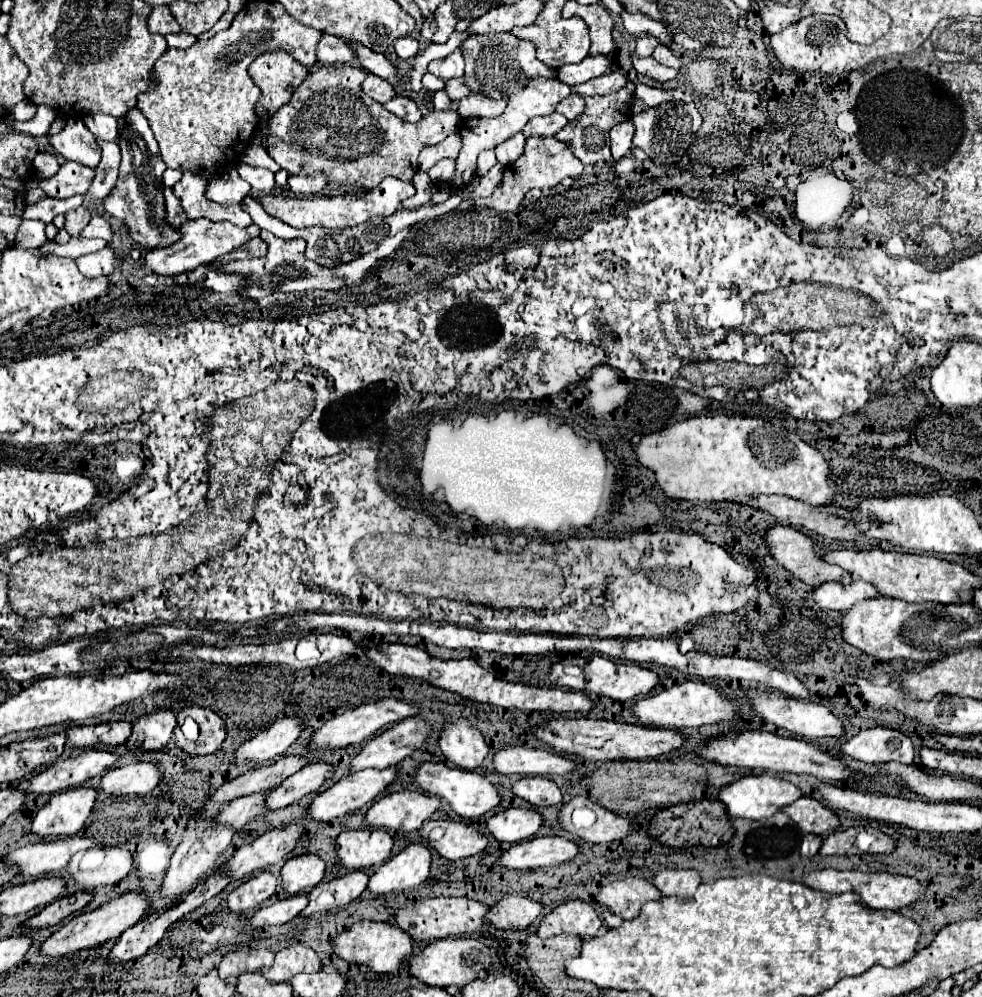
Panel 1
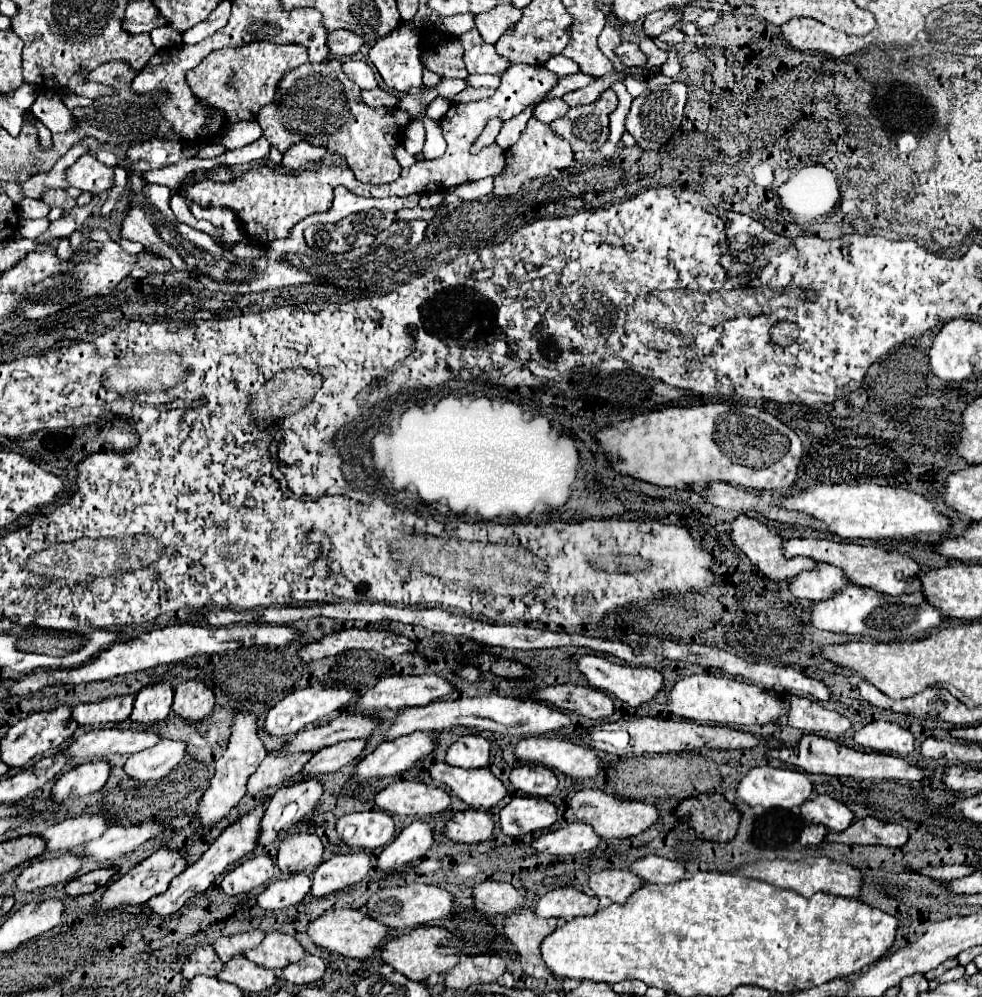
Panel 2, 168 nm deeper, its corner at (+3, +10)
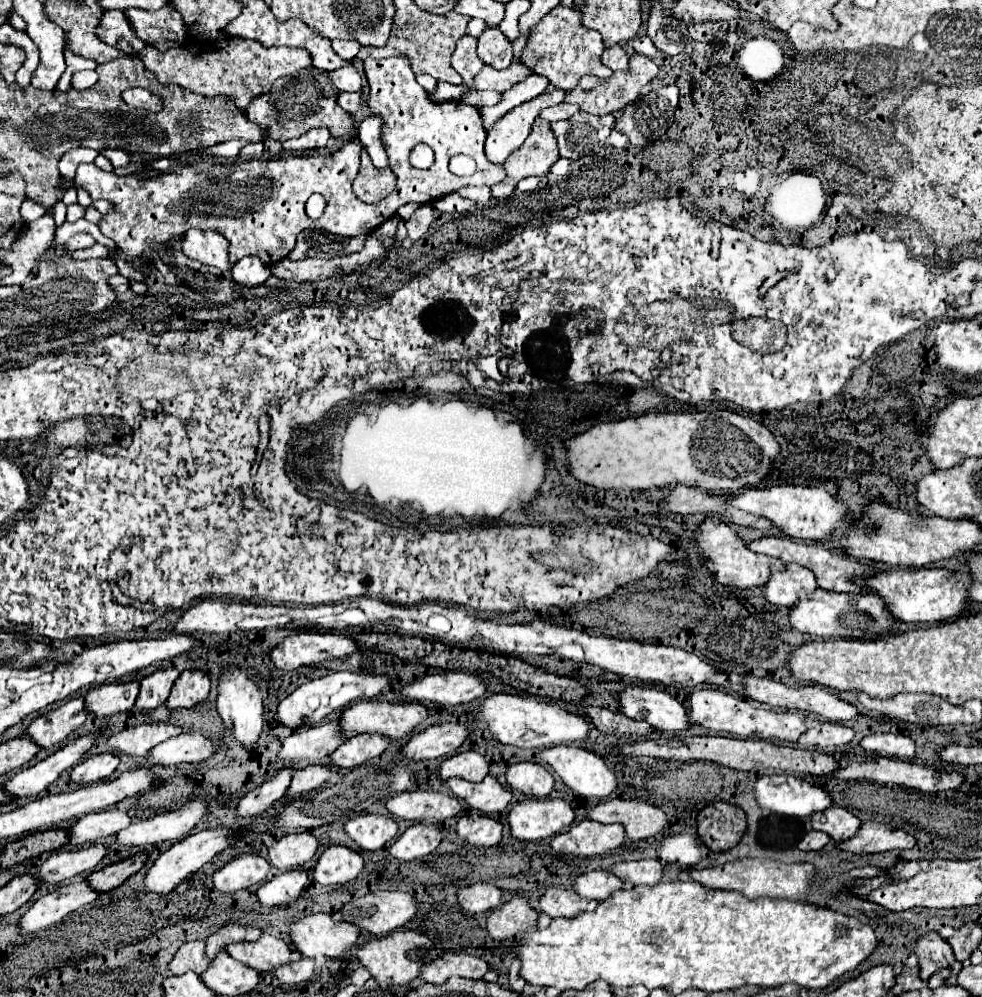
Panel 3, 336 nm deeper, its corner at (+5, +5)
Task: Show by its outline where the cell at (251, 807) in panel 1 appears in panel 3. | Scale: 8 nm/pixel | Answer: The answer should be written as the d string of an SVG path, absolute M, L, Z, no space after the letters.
M337 721L315 725L289 735L279 751L281 765L317 765L345 741Z

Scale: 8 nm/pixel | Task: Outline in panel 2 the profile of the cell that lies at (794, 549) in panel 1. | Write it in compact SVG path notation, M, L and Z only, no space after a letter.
M741 514L733 522L731 540L737 544L737 548L741 548L749 556L749 560L759 568L761 574L765 574L767 578L773 578L773 580L783 580L783 578L789 580L789 578L795 578L797 574L801 574L803 570L817 568L817 562L811 558L785 558L785 546L783 546L785 538L771 526L759 522L757 518L749 518L747 514Z

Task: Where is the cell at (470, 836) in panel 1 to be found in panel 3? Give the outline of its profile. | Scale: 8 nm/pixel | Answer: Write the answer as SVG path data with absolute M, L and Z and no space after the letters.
M477 811L459 817L457 833L461 839L469 841L471 845L483 845L493 847L503 837L503 825L491 817L485 817Z

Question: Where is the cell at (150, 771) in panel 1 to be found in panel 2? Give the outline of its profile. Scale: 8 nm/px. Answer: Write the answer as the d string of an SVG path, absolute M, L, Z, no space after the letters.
M159 740L155 746L141 750L137 754L131 754L127 762L123 764L123 772L129 778L147 782L147 780L161 780L169 774L171 768L175 768L185 754L183 742L173 740Z

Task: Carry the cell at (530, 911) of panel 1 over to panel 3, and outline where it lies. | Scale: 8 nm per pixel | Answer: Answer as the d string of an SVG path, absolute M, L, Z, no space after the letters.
M475 883L457 891L457 901L465 911L489 913L503 903L503 891L491 883Z

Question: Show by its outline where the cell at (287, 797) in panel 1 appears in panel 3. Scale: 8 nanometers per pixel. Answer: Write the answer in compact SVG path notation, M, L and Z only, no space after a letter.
M359 733L355 737L349 737L335 753L331 753L329 759L337 767L353 769L373 757L379 757L391 743L393 743L393 739L389 739L385 735Z

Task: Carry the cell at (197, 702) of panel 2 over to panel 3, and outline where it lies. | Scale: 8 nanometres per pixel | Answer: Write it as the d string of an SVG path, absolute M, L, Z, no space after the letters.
M183 671L179 679L175 681L171 695L167 697L165 705L169 709L189 709L195 707L197 703L205 701L209 695L211 681L207 673L203 671Z

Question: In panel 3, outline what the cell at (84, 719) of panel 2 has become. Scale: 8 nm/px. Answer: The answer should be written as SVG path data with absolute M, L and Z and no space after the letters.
M107 683L93 687L85 693L87 711L99 719L107 719L109 715L129 711L137 699L139 683Z

